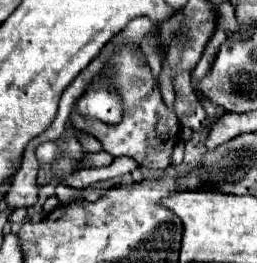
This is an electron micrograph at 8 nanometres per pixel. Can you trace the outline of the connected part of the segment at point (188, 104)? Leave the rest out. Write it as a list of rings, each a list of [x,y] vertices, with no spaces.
[[[191,72],[175,74],[173,86],[175,86],[175,114],[181,126],[191,130],[203,130],[209,124],[209,120],[191,86]]]

